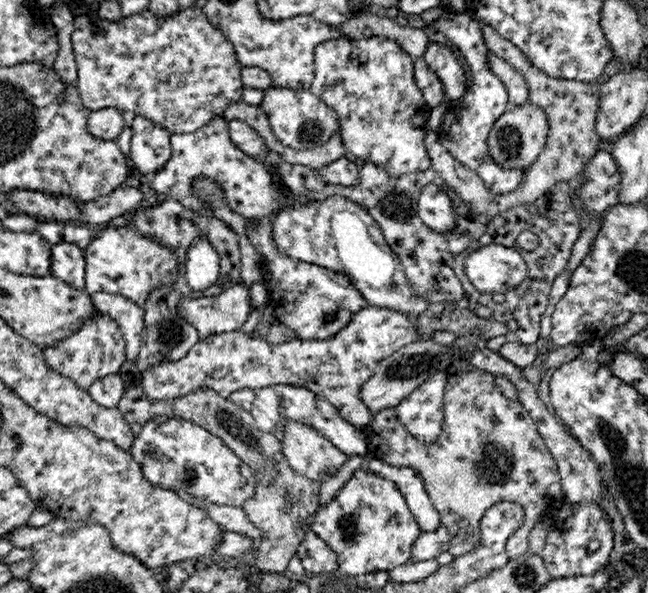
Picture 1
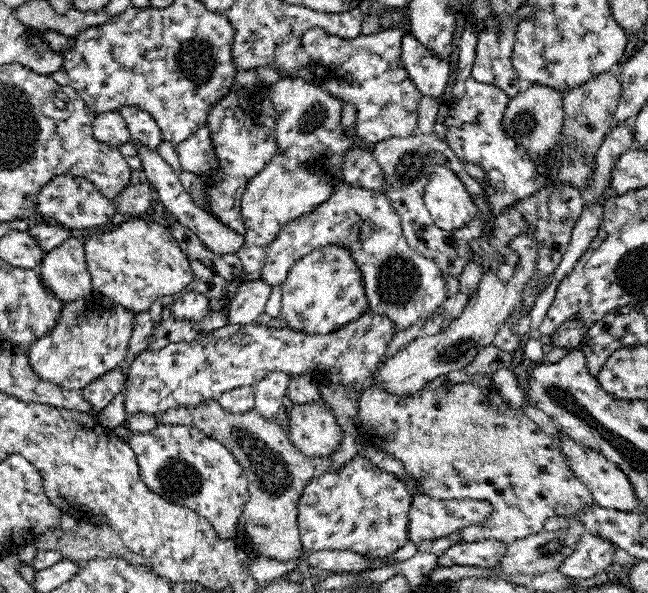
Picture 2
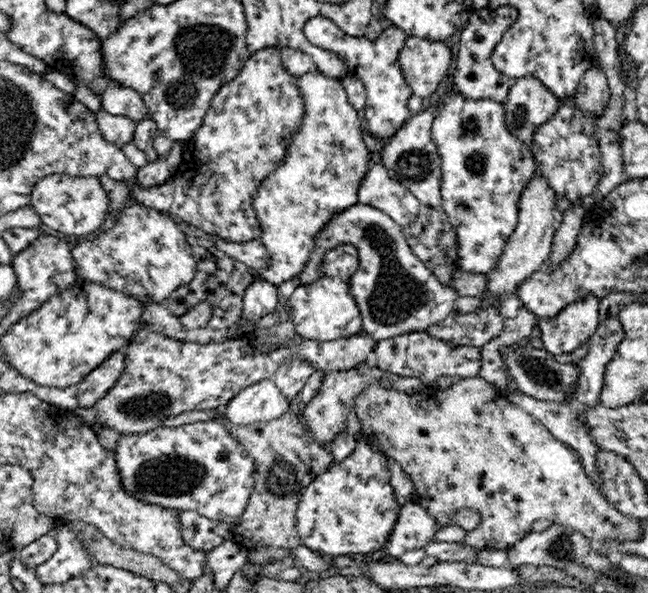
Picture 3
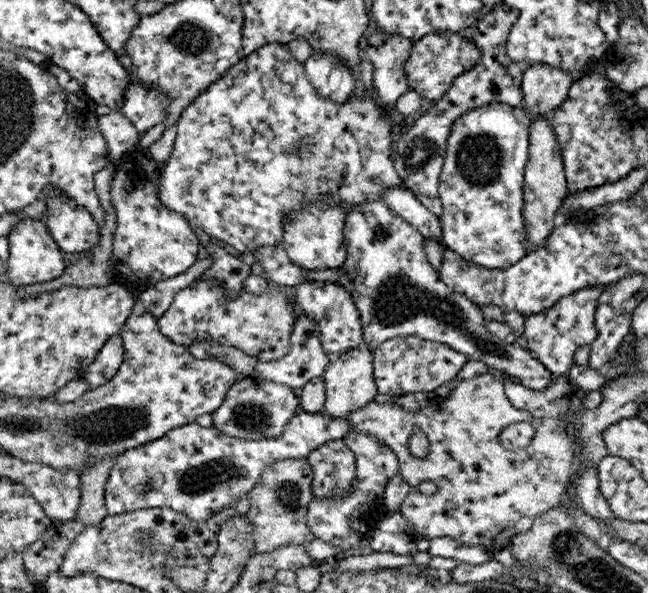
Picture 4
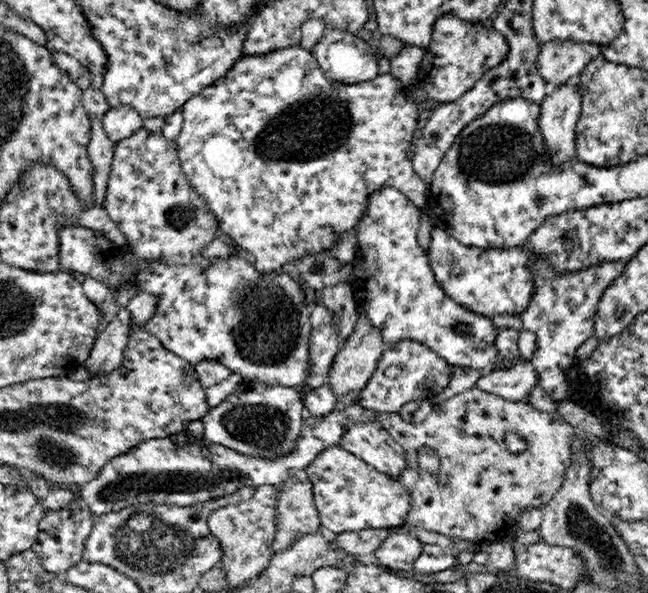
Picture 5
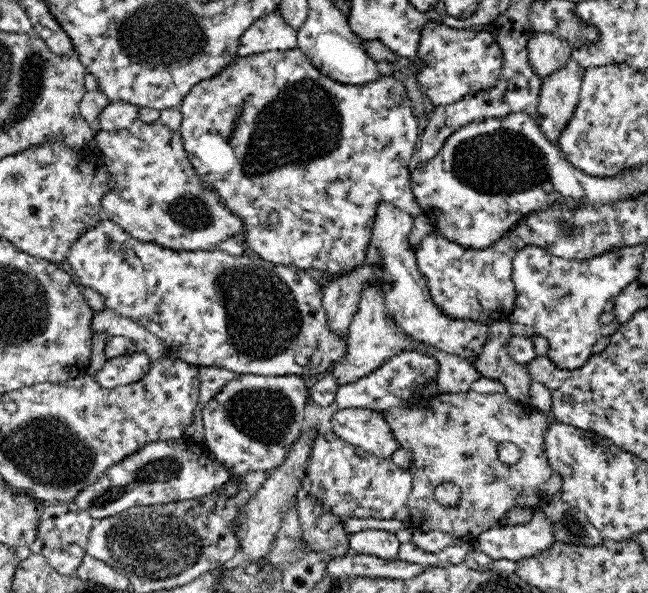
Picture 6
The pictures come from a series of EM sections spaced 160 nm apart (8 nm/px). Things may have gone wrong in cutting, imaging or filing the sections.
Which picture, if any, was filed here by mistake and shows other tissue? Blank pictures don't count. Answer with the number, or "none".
none

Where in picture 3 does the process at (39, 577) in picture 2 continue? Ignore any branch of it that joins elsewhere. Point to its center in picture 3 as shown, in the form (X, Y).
(72, 559)

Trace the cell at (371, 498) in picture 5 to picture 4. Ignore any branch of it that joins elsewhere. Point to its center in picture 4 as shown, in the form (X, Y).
(334, 465)

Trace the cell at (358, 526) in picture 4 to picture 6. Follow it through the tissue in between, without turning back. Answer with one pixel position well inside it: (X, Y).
(368, 428)

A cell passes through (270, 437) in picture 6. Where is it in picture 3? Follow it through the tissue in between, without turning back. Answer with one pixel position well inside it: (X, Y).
(263, 402)

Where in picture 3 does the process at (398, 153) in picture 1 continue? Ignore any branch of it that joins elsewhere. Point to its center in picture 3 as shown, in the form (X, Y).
(377, 65)

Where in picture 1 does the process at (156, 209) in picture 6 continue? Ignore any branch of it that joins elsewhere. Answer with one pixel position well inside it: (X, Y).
(119, 260)

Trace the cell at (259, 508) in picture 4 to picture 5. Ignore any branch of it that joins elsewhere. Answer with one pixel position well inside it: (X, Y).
(298, 516)

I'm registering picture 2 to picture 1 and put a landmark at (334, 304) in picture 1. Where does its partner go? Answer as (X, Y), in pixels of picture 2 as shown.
(335, 297)

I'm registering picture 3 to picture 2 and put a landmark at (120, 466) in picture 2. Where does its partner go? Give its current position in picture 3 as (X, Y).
(111, 464)

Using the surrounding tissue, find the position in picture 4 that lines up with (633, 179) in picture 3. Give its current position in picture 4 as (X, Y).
(635, 178)

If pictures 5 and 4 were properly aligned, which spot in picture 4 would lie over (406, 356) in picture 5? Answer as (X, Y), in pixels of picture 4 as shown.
(408, 351)

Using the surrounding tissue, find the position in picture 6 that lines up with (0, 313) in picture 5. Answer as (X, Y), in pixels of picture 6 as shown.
(5, 313)

